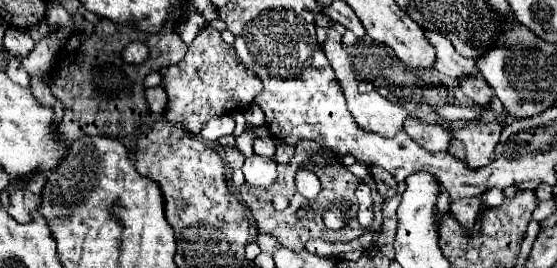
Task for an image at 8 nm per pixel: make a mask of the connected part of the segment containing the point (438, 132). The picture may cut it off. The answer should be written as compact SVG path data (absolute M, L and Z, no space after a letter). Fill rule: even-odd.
M406 118L404 130L416 144L420 144L430 152L446 152L452 138L450 130L434 124L422 124L422 122L416 122L414 118Z

